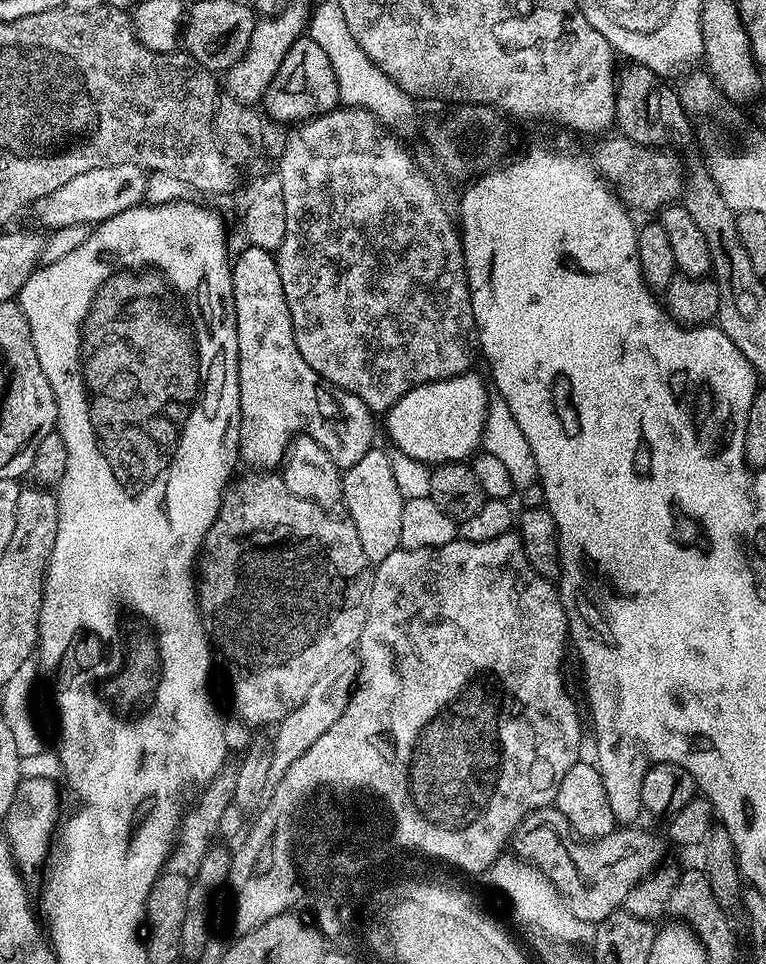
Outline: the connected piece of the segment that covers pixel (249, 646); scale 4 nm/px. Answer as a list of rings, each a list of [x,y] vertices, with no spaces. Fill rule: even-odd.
[[[248,470],[245,473],[245,476],[237,475],[224,489],[216,520],[200,547],[198,599],[204,632],[210,637],[219,659],[220,656],[224,659],[224,668],[232,683],[232,704],[246,723],[261,726],[284,720],[286,714],[290,714],[290,710],[294,710],[302,703],[302,698],[306,698],[306,693],[313,688],[316,679],[322,675],[322,670],[326,670],[326,666],[330,666],[330,662],[334,662],[338,654],[349,651],[359,641],[368,613],[368,592],[372,588],[373,569],[366,558],[366,550],[362,548],[362,538],[358,538],[358,530],[351,520],[343,515],[335,516],[335,511],[318,506],[306,498],[298,498],[298,494],[290,494],[290,490],[286,490],[284,485],[283,475],[275,471]]]

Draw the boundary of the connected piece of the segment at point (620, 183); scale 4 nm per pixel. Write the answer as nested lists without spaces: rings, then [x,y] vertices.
[[[627,138],[608,140],[600,148],[598,167],[609,184],[616,189],[616,195],[628,205],[629,209],[641,208],[644,212],[657,210],[675,204],[684,195],[686,168],[671,151],[662,148],[648,148],[635,144]]]

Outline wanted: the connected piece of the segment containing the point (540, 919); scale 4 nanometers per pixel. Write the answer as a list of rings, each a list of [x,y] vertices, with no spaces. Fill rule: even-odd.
[[[512,854],[508,855],[492,865],[490,877],[492,876],[493,886],[512,903],[517,918],[529,929],[537,927],[550,934],[551,938],[579,946],[591,945],[595,938],[596,925],[578,918],[568,909],[544,871],[529,861],[521,860]]]

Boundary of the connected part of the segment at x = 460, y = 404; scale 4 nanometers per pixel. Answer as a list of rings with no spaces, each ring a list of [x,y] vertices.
[[[476,370],[411,388],[388,409],[388,436],[395,451],[429,466],[464,462],[481,447],[488,413],[489,385]]]

